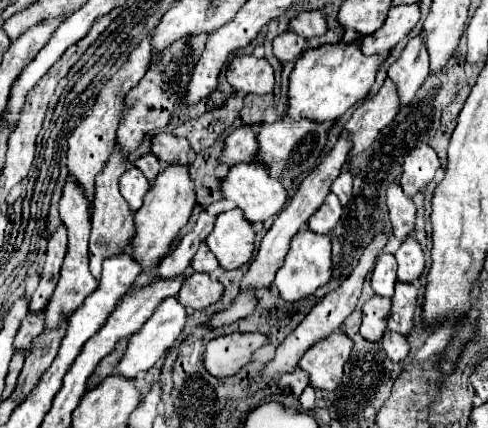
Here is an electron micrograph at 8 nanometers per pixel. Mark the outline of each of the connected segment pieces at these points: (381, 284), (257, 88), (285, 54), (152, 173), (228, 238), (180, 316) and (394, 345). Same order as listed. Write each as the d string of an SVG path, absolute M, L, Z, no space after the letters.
M381 253L377 257L377 263L371 275L371 289L375 291L375 295L391 297L395 281L397 281L397 261L391 253Z
M235 55L233 61L227 67L227 81L235 91L243 91L247 93L255 93L255 95L265 95L273 91L273 69L265 59L255 59L253 55Z
M285 31L273 39L273 55L281 61L295 61L305 51L305 39L293 31Z
M147 153L147 155L141 155L137 161L135 161L135 167L143 171L143 175L153 181L157 177L157 171L163 169L163 163L153 155L153 153Z
M241 209L225 211L217 217L213 231L205 239L209 251L227 271L245 265L253 255L255 231Z
M175 297L163 299L163 303L157 307L157 311L153 311L153 315L145 321L141 331L137 331L129 337L127 347L125 347L119 363L115 365L113 373L121 375L125 379L135 379L139 371L149 371L165 355L165 351L175 343L175 339L181 335L185 321L187 321L187 315L189 313L185 311L185 307Z
M385 331L383 339L381 339L381 345L393 361L403 361L409 353L409 343L407 343L405 335L395 333L395 331Z

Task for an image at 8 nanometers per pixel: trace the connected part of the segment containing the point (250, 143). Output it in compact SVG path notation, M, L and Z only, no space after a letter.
M239 127L225 139L225 147L219 155L219 161L229 167L233 167L237 163L251 163L255 153L257 153L255 129L253 127Z

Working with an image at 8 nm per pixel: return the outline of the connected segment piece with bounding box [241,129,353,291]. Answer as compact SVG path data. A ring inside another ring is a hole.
M343 129L341 135L337 137L337 143L333 145L333 149L321 159L321 163L315 167L315 171L311 171L311 173L303 179L303 183L299 185L299 189L297 189L295 195L291 197L289 205L277 215L273 227L265 233L265 237L263 237L263 241L261 241L261 247L259 247L257 255L255 255L249 271L245 273L245 277L243 277L243 281L241 281L241 289L253 287L253 289L261 291L261 289L265 289L265 287L269 287L269 285L273 283L275 271L277 271L277 269L281 267L281 263L283 263L283 257L285 257L285 253L287 253L287 247L289 247L291 237L295 235L295 231L299 231L301 227L305 227L307 221L309 221L309 217L317 211L317 207L321 207L321 203L325 201L325 197L327 197L327 193L329 193L329 187L331 187L333 179L337 179L337 175L341 173L343 165L347 163L347 157L349 157L351 147L353 147L351 135L349 135L347 129Z

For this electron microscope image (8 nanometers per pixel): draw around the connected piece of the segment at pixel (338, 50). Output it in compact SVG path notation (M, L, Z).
M359 39L353 45L333 43L305 51L289 75L285 115L291 119L311 119L317 123L335 121L357 101L367 97L381 61L383 59L377 55L363 55L359 49Z

